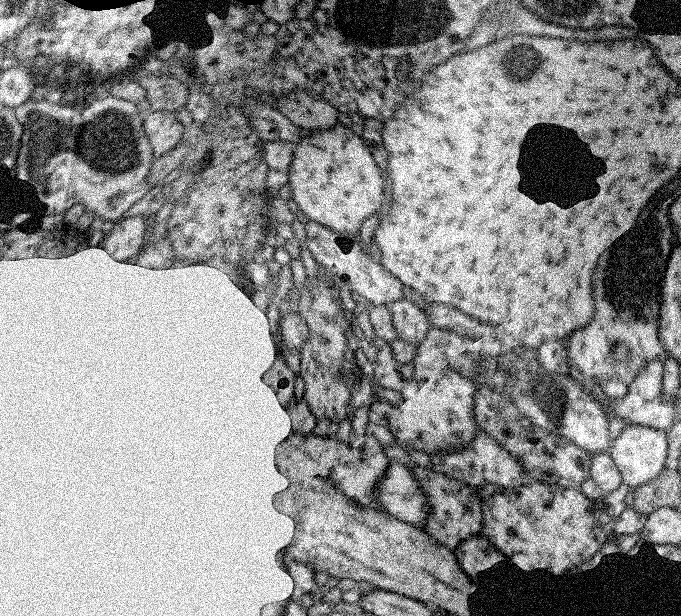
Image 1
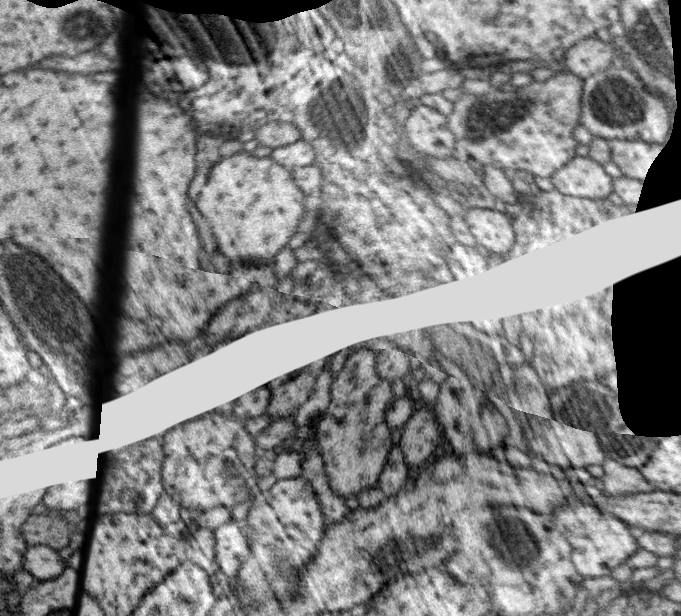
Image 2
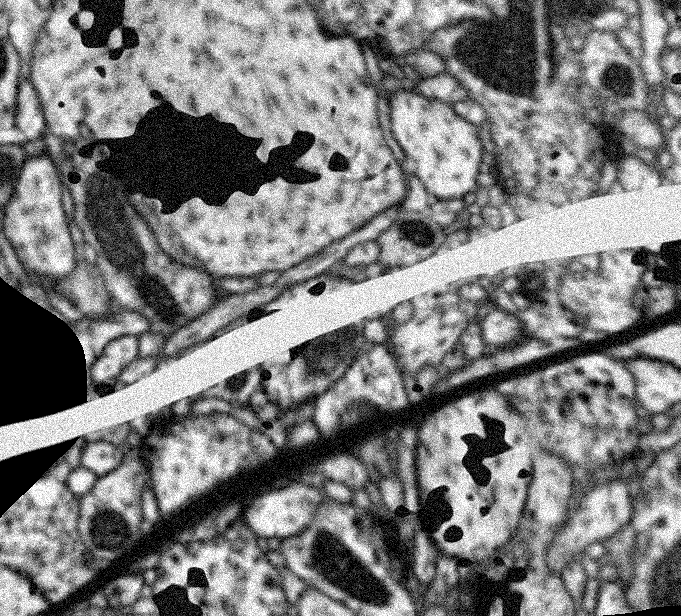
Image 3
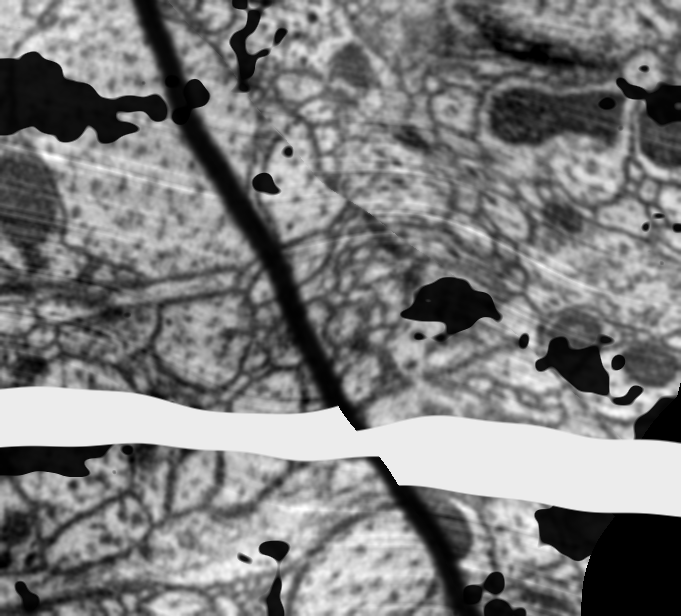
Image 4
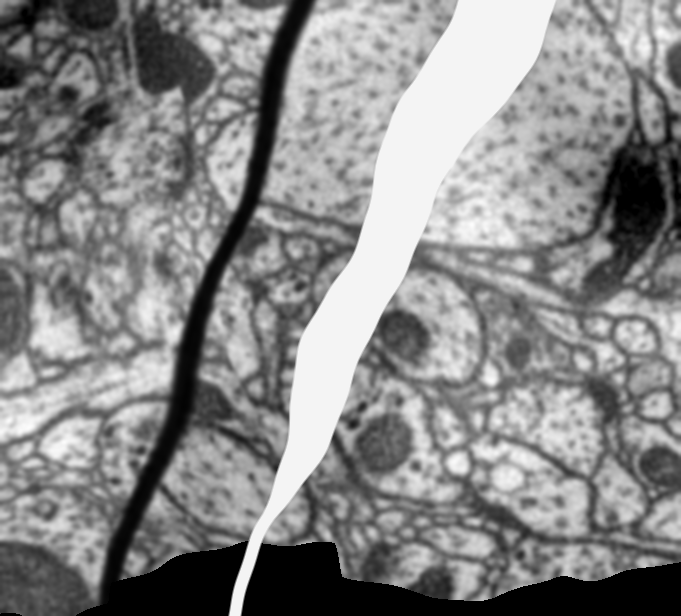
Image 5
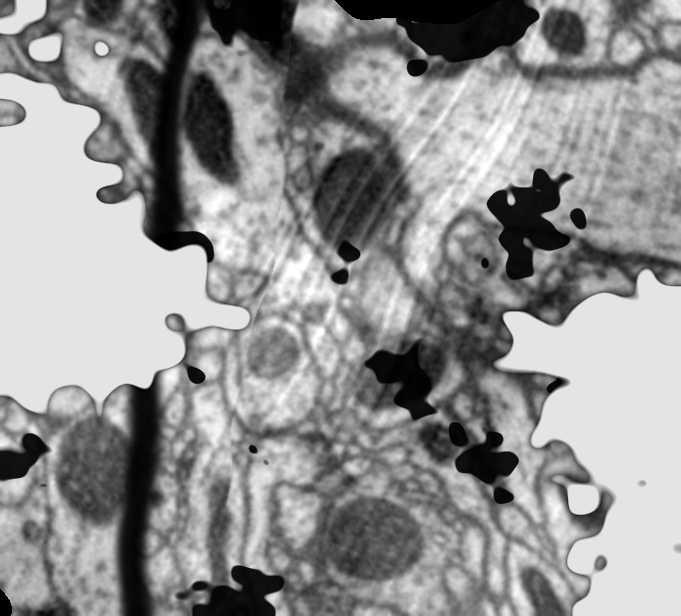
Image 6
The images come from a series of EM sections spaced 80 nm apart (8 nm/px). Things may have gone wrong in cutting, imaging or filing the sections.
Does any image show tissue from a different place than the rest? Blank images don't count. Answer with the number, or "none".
6

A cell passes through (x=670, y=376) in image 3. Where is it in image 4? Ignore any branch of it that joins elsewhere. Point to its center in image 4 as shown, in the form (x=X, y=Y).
(x=526, y=539)

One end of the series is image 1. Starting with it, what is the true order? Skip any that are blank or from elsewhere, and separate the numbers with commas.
1, 4, 2, 5, 3

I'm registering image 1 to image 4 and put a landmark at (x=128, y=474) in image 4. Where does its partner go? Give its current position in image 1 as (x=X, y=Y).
(x=486, y=518)

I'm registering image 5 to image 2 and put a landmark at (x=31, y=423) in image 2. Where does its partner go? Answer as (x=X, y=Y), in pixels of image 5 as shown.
(x=679, y=292)

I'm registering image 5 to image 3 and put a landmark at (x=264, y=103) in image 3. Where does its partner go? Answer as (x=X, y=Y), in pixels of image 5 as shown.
(x=367, y=119)

